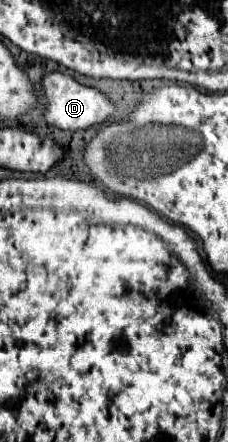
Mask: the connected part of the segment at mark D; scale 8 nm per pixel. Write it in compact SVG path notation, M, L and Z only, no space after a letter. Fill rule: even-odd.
M49 73L41 81L43 85L43 97L47 101L47 111L45 111L45 121L49 125L55 125L63 131L83 131L83 129L93 129L99 123L103 123L109 115L113 115L115 107L109 103L109 99L93 89L77 83L69 75L63 73Z

